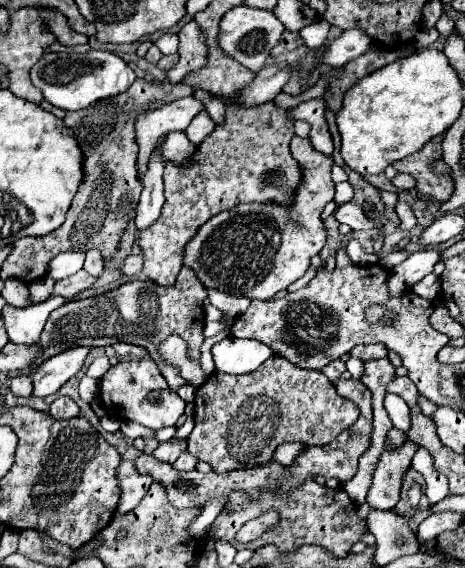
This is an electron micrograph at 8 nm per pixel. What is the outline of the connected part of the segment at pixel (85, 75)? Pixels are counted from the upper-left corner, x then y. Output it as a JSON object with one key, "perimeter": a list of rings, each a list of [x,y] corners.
{"perimeter":[[[90,50],[88,54],[48,52],[30,68],[30,80],[52,106],[62,110],[82,110],[96,100],[126,92],[130,84],[136,80],[136,74],[118,54],[112,52],[102,50]]]}

